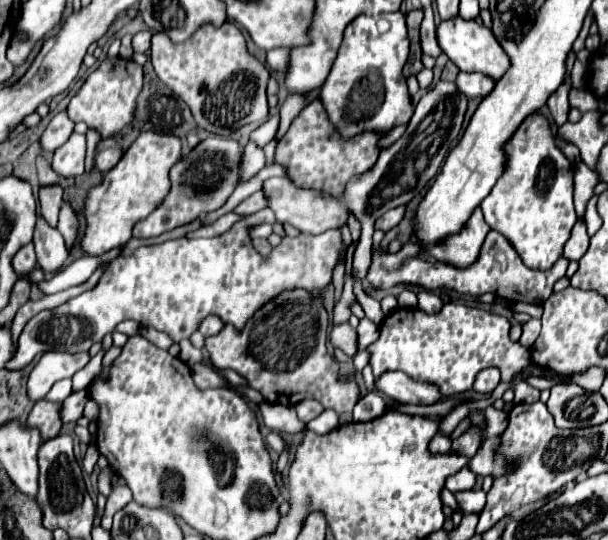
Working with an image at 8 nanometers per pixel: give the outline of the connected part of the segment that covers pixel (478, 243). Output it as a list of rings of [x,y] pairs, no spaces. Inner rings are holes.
[[[477,209],[473,219],[469,219],[469,223],[465,225],[463,235],[457,235],[457,239],[453,239],[453,243],[449,243],[445,251],[433,251],[433,257],[457,269],[469,267],[479,259],[487,233],[489,233],[489,225],[485,225],[483,213]]]

